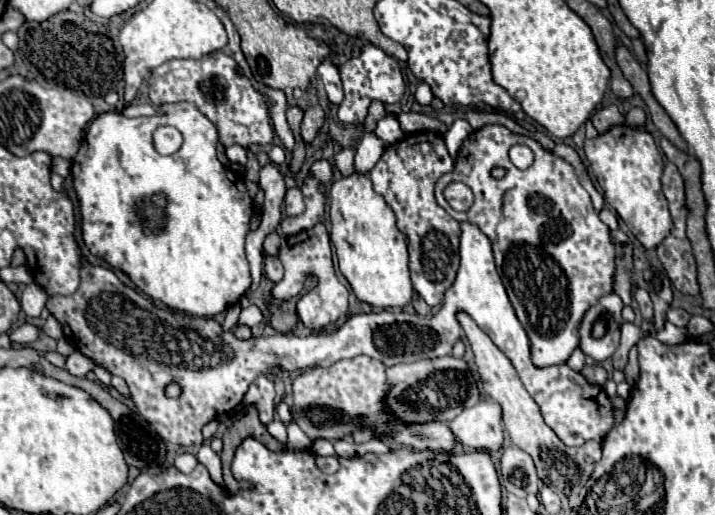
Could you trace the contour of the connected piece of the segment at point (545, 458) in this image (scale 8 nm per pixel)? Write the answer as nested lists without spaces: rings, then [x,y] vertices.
[[[463,311],[457,313],[457,321],[467,337],[467,341],[471,343],[473,355],[475,355],[475,365],[479,371],[479,379],[481,385],[485,389],[485,393],[501,405],[503,411],[503,423],[509,431],[511,441],[523,449],[525,453],[531,455],[531,459],[535,461],[535,467],[539,471],[539,477],[545,485],[549,485],[555,493],[559,495],[571,495],[577,489],[583,487],[583,483],[589,479],[593,467],[597,465],[597,461],[601,459],[601,443],[599,441],[587,441],[581,447],[567,447],[555,433],[553,429],[543,421],[541,409],[535,403],[535,399],[527,393],[527,389],[523,387],[515,367],[511,365],[511,361],[507,359],[507,355],[489,339],[487,333],[483,333],[477,323]]]

